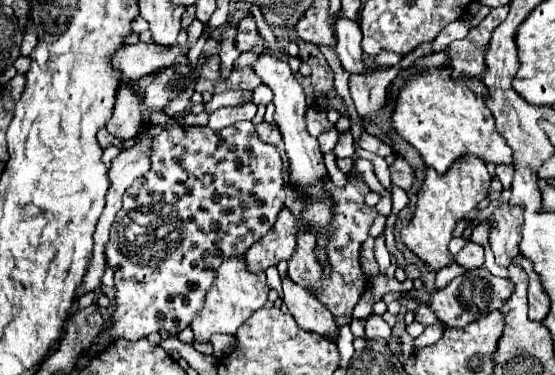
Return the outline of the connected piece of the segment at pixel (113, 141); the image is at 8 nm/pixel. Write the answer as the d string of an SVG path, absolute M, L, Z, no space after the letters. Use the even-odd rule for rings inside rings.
M104 128L98 132L98 144L100 144L100 148L116 146L116 148L120 148L120 150L122 150L122 142L120 142L118 138L114 138L112 134L108 134L108 130L104 130Z

